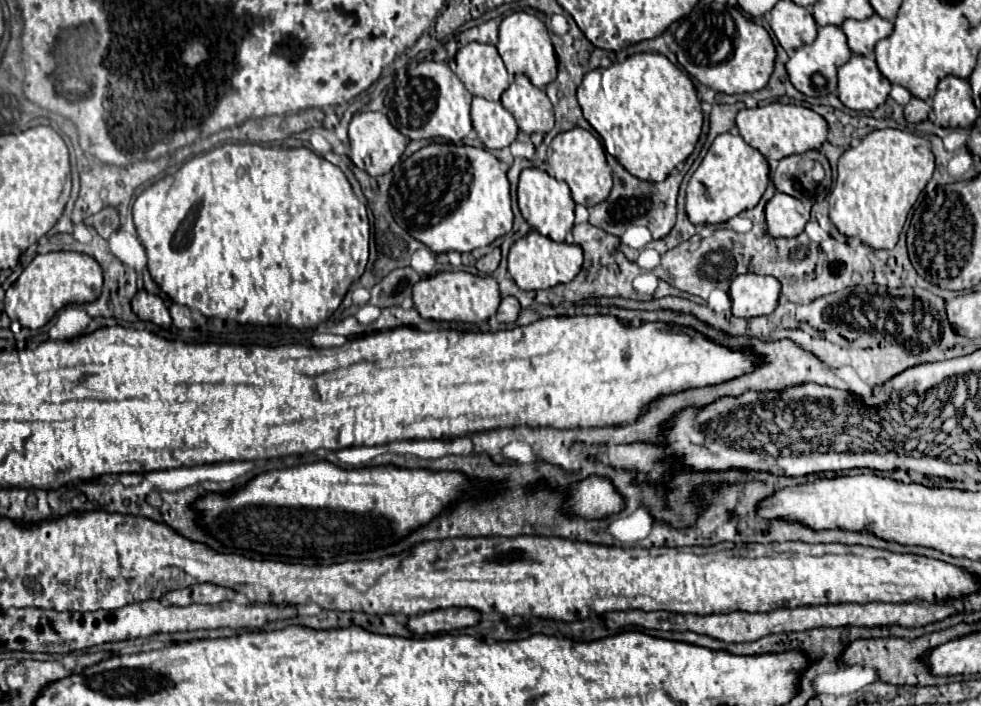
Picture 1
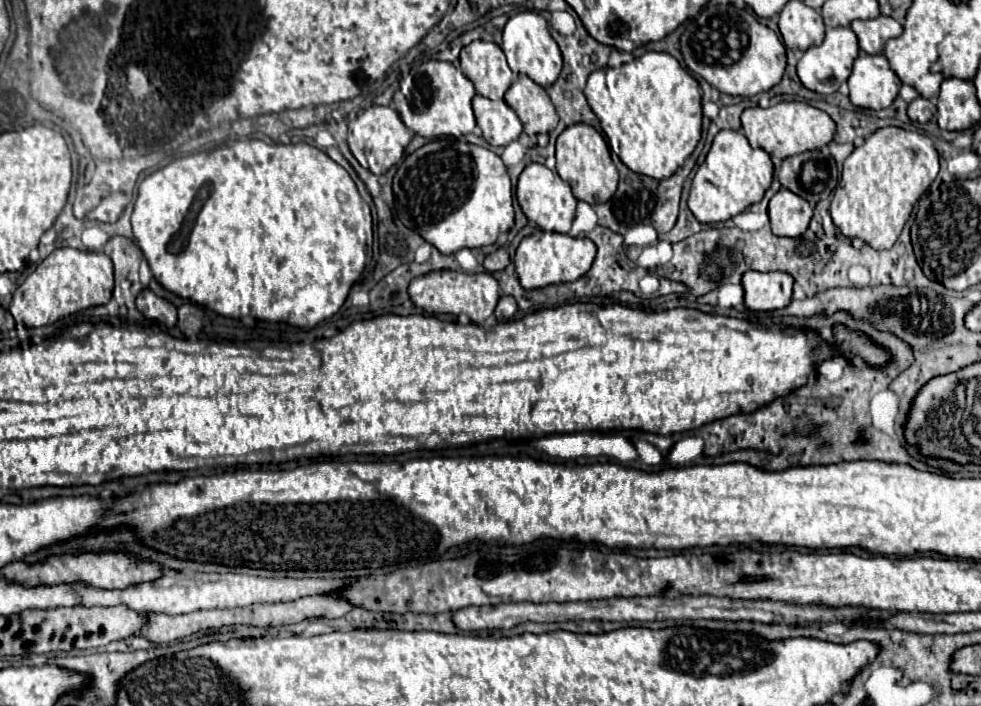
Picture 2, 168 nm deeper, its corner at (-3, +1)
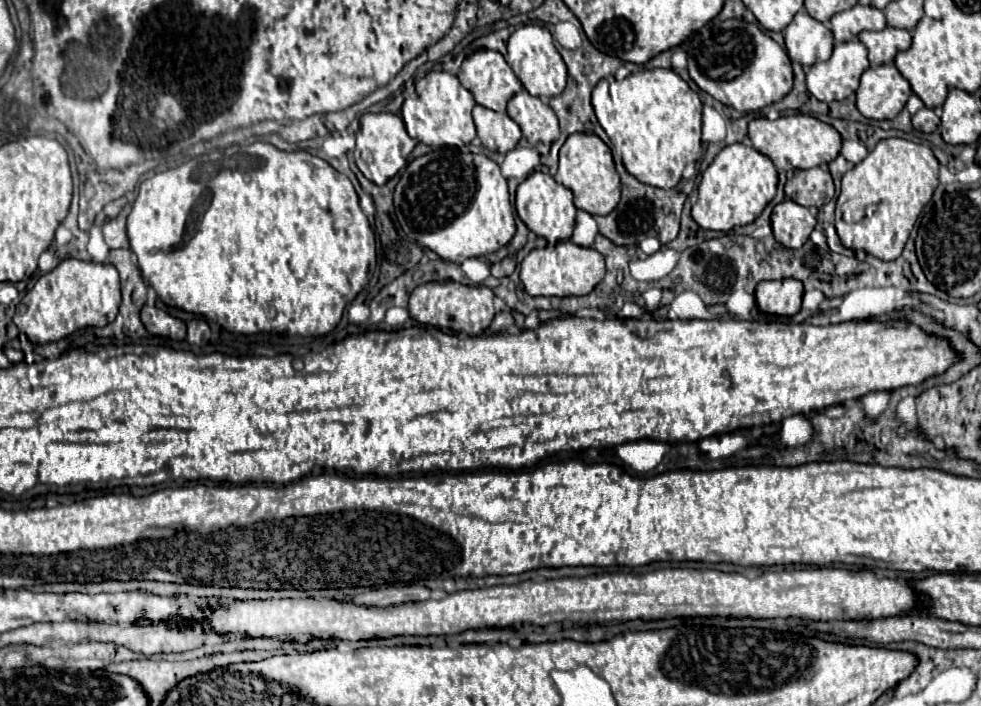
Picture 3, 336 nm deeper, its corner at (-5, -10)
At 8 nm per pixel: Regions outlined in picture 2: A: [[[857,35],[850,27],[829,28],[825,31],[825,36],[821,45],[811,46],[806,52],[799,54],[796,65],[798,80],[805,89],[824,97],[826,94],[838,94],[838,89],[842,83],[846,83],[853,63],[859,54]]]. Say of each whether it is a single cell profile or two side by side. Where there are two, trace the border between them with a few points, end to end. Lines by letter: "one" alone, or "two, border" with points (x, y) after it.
A: one

